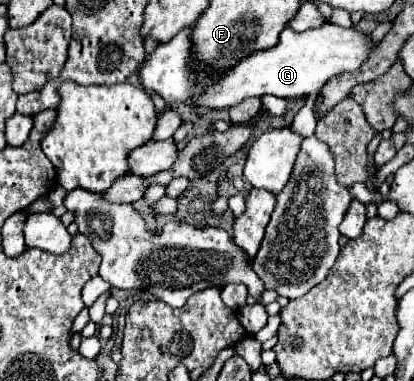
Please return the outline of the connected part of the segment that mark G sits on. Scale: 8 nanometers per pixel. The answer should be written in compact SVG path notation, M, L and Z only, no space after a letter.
M323 23L317 29L307 29L307 31L293 31L291 27L285 27L281 31L279 43L267 51L255 51L255 55L249 55L249 59L241 59L235 67L231 67L225 73L213 73L211 67L207 65L195 65L193 63L193 41L191 41L191 31L193 27L187 27L183 31L179 31L179 35L175 35L171 41L167 43L159 43L155 47L155 51L151 51L149 55L145 55L143 67L139 67L139 81L147 91L153 91L157 95L163 97L163 101L167 105L173 103L193 103L195 107L201 109L227 109L233 107L237 103L241 103L247 97L263 97L263 95L275 95L275 97L303 97L303 95L317 95L321 91L321 87L347 71L357 71L367 59L369 53L377 47L377 43L371 39L371 35L355 31L351 29L343 29L337 27L333 23Z

